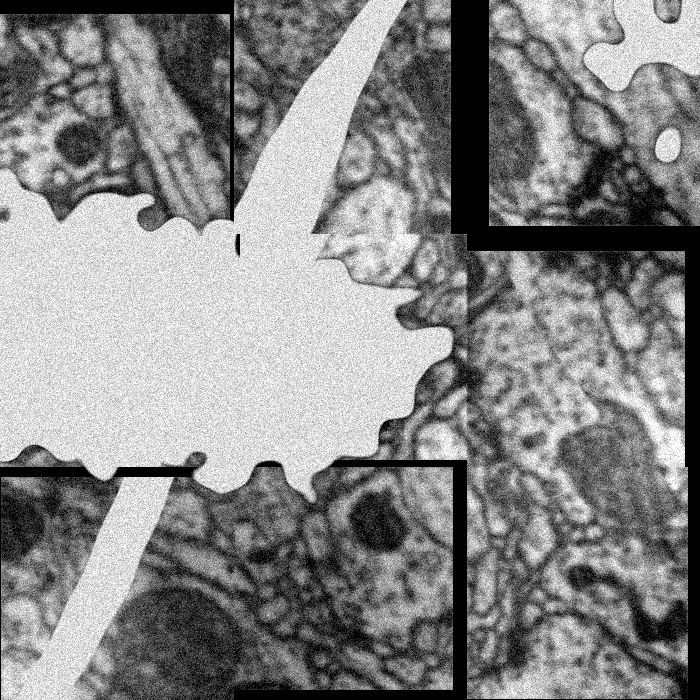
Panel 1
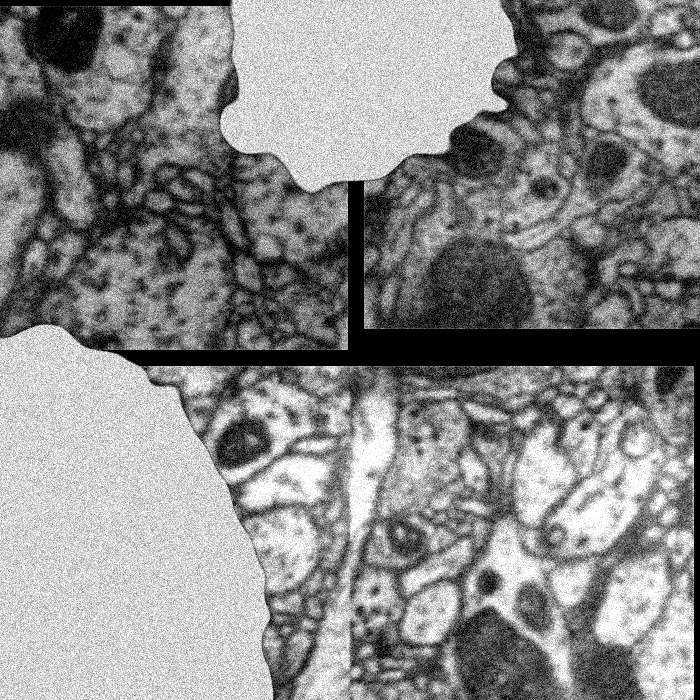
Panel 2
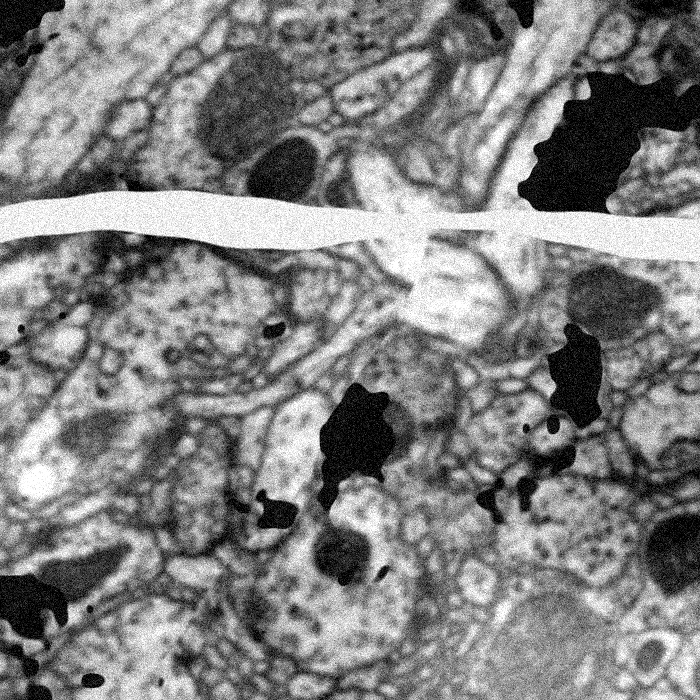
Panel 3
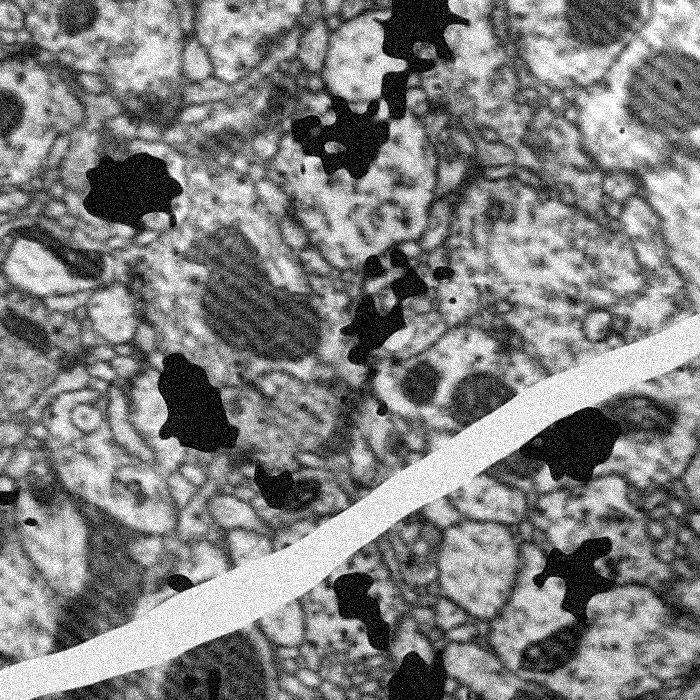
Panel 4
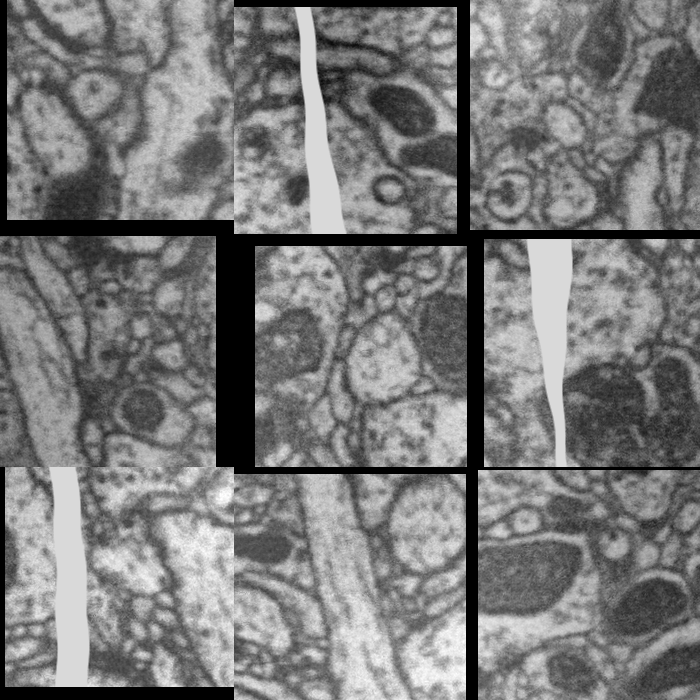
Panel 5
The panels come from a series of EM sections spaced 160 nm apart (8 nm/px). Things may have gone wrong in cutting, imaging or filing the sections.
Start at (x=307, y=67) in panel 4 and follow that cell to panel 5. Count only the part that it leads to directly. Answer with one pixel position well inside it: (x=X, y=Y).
(x=343, y=402)

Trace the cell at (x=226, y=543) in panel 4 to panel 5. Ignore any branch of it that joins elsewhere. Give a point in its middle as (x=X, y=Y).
(x=253, y=615)

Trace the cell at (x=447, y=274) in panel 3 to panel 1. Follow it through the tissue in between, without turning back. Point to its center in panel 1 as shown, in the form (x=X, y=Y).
(x=363, y=260)

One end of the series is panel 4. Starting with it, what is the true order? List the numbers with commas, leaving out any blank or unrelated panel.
4, 2, 5, 1, 3

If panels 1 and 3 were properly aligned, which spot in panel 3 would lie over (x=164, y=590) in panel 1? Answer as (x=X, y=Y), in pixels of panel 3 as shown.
(x=563, y=588)

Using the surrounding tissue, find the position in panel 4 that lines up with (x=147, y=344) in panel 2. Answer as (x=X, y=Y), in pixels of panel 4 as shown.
(x=560, y=326)

